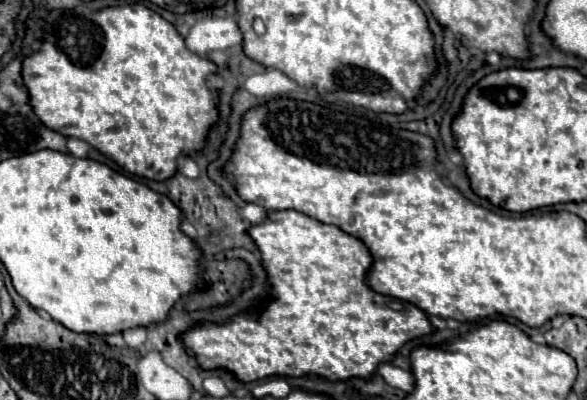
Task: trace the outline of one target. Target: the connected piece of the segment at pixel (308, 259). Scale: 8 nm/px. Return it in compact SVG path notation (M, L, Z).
M279 210L269 212L263 224L251 226L249 234L263 254L263 266L273 286L273 300L253 318L251 314L239 314L223 326L201 324L181 334L181 340L195 354L203 370L227 370L241 382L263 380L267 376L307 374L317 374L331 382L349 378L369 380L377 372L377 366L381 362L391 362L403 344L435 330L421 308L369 288L367 274L373 256L359 238L341 228L313 220L297 210Z

